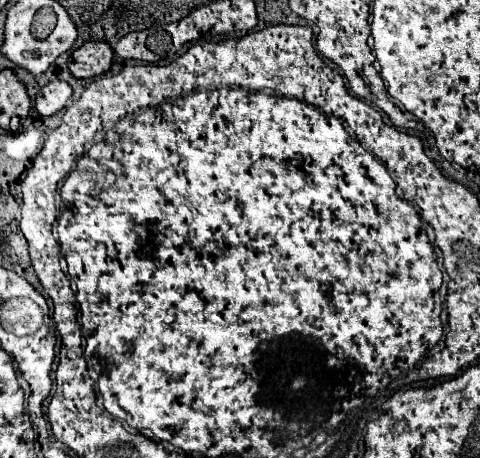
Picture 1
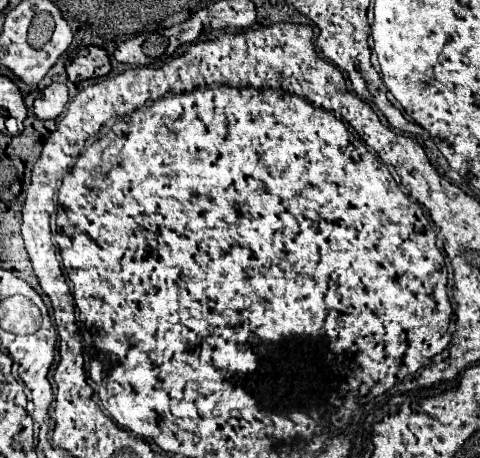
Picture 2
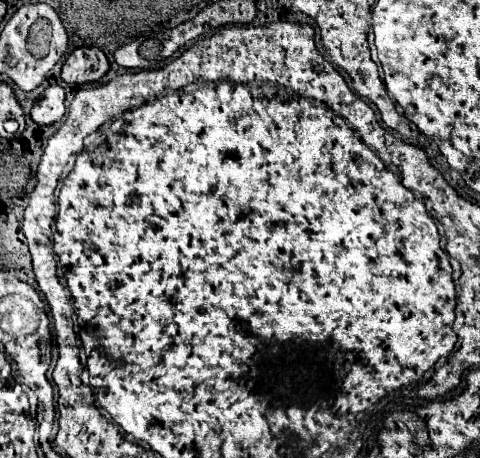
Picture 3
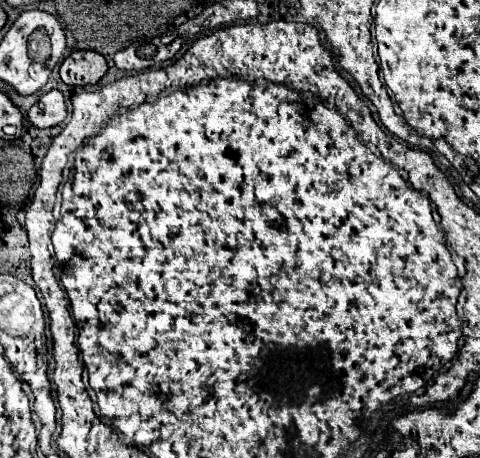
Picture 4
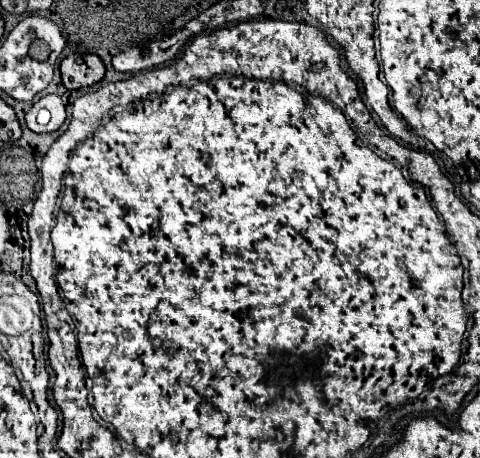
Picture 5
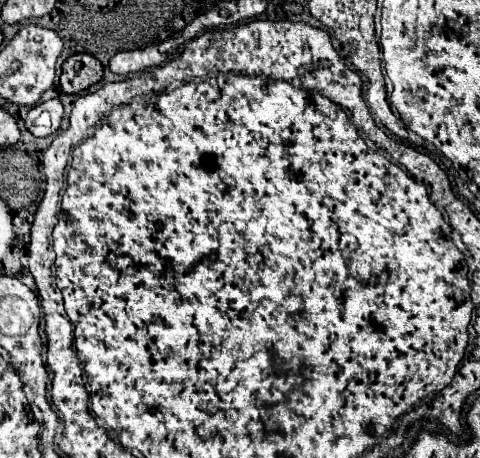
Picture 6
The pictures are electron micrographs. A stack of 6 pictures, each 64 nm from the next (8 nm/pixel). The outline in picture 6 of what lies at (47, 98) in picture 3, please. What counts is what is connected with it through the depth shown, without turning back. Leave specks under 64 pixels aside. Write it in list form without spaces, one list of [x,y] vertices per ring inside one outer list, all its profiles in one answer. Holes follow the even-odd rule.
[[[52,98],[52,100],[40,102],[30,108],[26,116],[26,128],[34,136],[48,136],[60,128],[62,116],[64,116],[62,102],[58,98]]]

